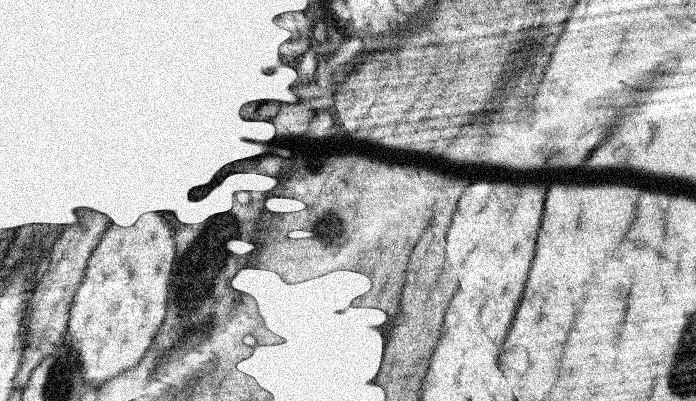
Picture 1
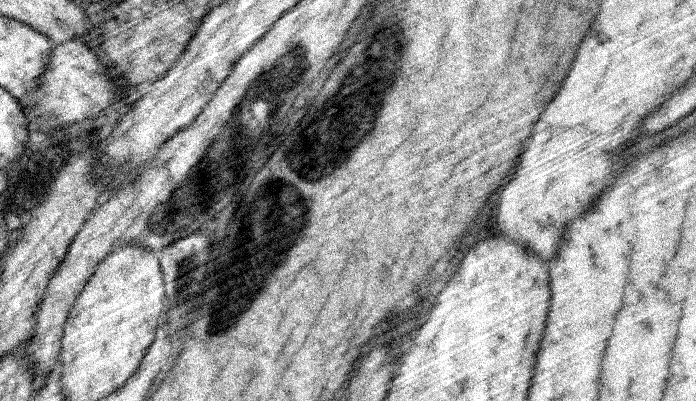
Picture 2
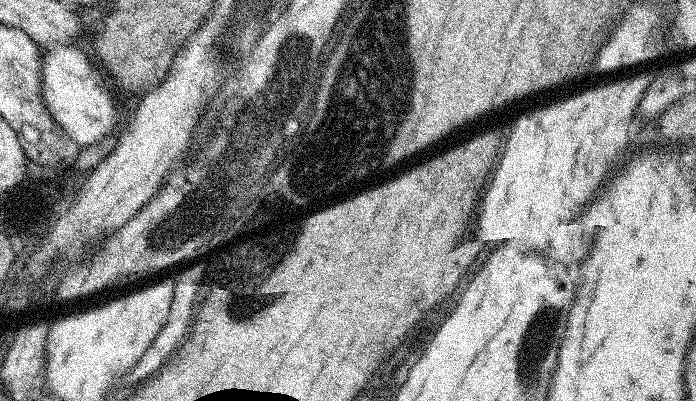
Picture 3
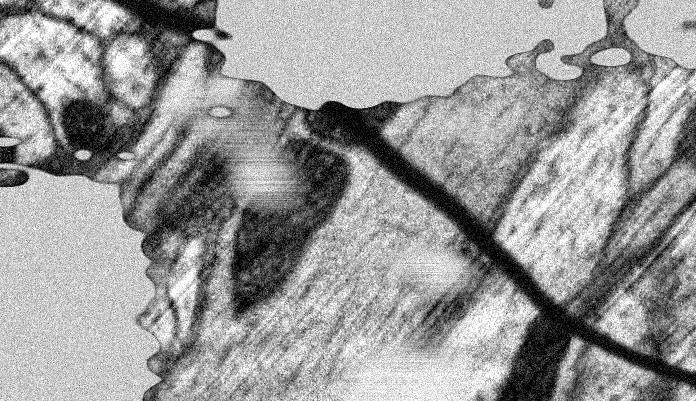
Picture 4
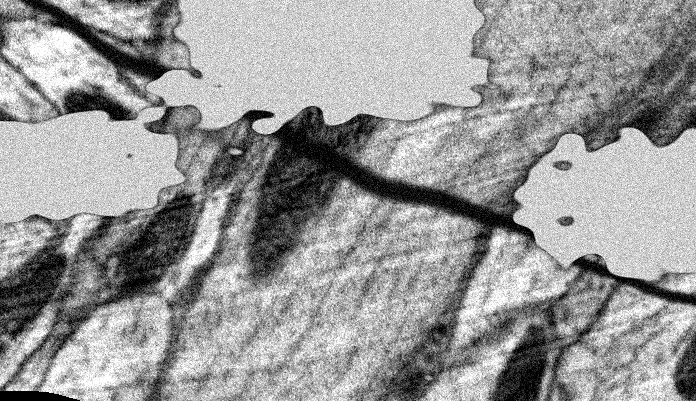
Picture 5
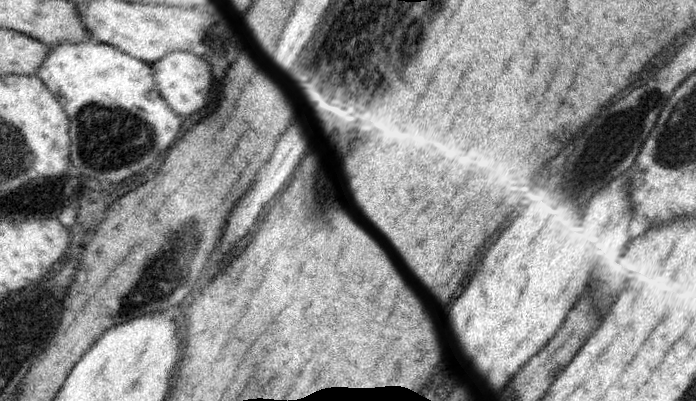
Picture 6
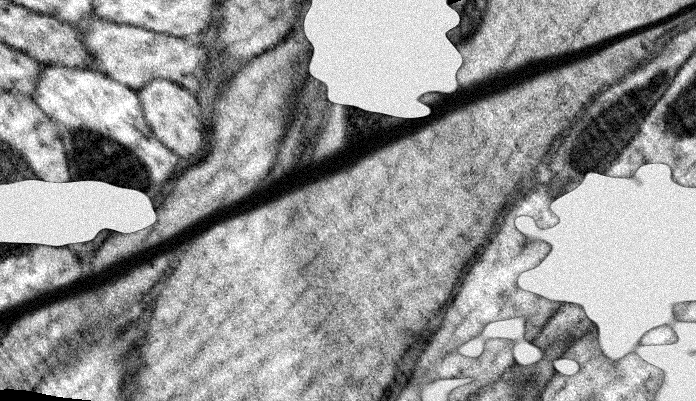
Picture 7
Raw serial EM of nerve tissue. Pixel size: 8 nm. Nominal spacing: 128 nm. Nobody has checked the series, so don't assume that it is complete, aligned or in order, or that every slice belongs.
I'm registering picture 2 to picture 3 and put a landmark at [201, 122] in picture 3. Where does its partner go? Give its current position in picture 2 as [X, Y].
[207, 102]

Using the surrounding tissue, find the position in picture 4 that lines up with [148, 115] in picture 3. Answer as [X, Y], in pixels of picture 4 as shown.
[171, 79]

